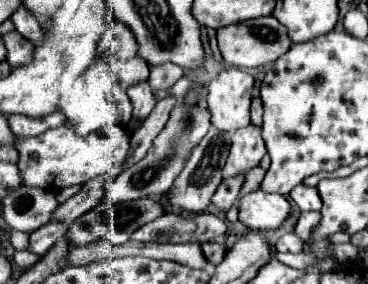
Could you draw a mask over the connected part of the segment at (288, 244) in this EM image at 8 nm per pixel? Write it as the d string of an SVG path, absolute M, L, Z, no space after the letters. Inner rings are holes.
M287 233L283 237L279 237L279 241L275 243L275 251L279 253L301 253L303 251L303 241L295 235L295 233Z

